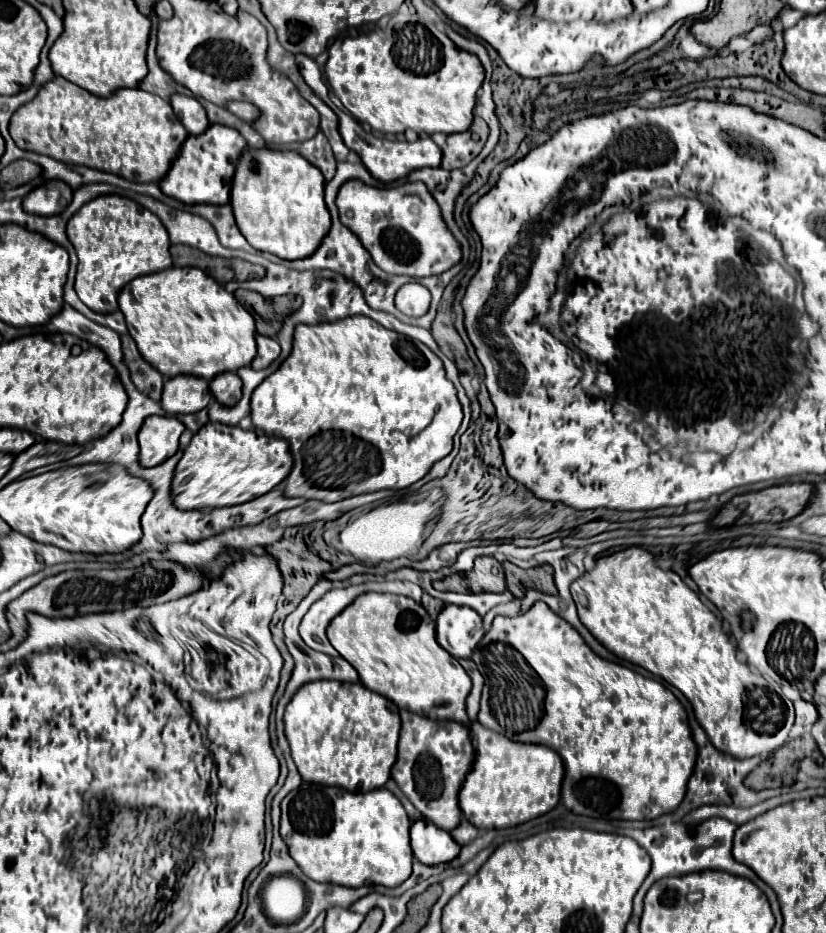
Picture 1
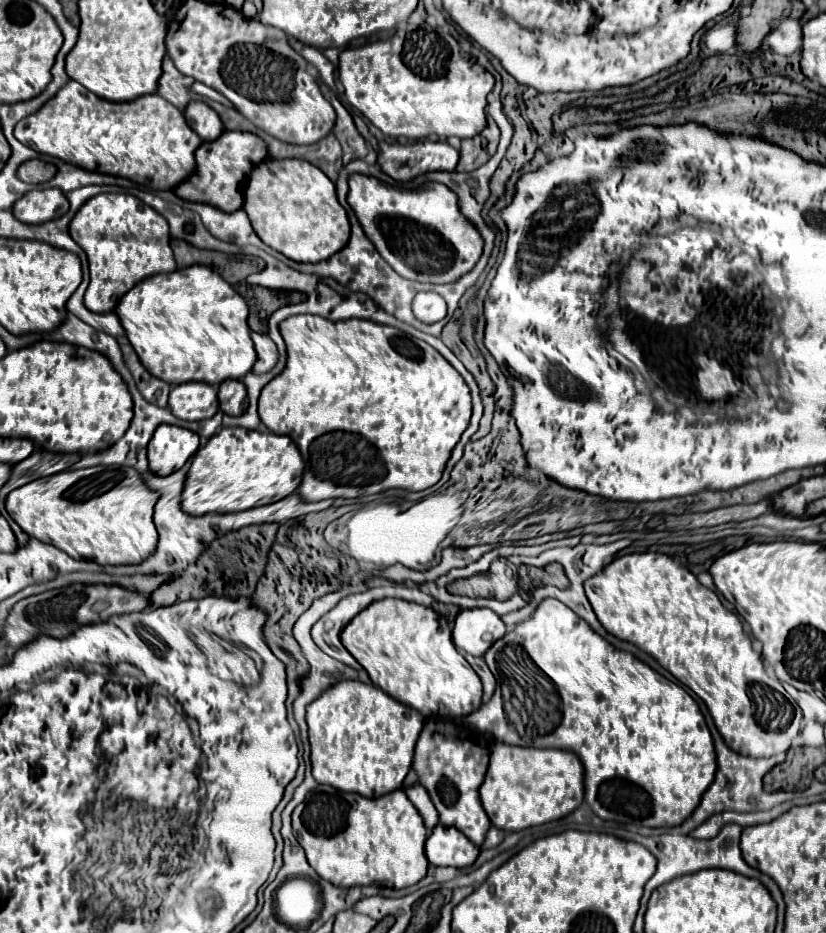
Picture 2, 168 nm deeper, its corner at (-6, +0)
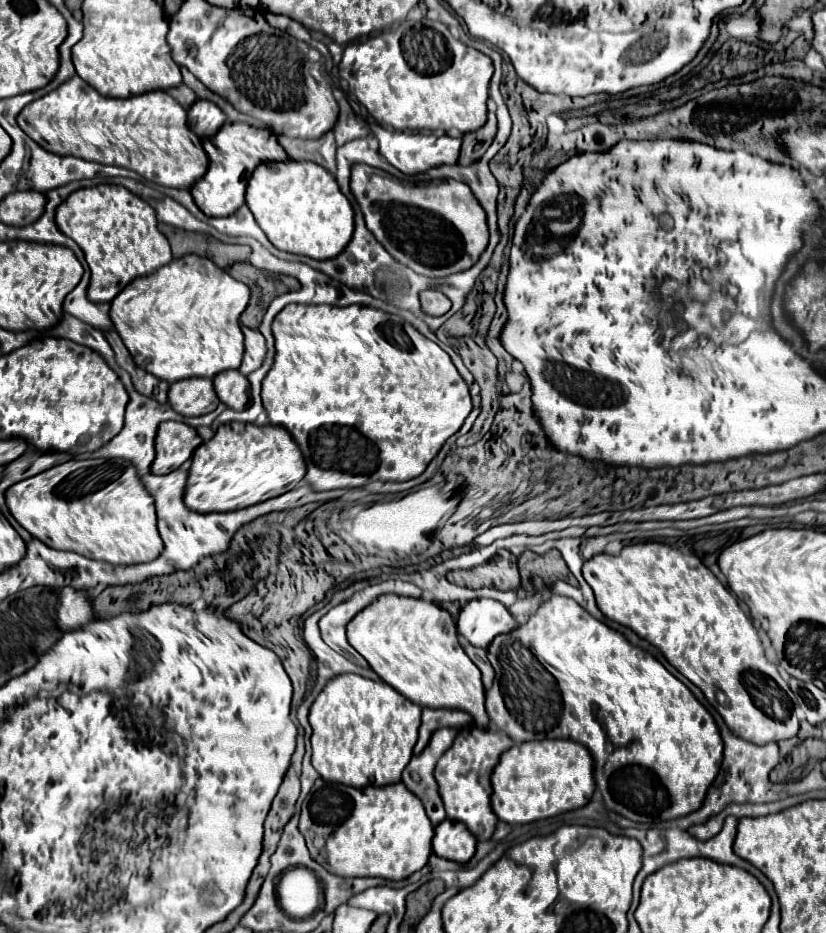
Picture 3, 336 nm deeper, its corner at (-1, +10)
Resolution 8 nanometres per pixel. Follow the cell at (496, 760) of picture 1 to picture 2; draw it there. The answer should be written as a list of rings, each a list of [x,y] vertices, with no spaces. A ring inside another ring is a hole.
[[[496,742],[484,784],[480,786],[480,798],[492,824],[506,832],[560,820],[584,802],[584,766],[568,750],[520,748]]]

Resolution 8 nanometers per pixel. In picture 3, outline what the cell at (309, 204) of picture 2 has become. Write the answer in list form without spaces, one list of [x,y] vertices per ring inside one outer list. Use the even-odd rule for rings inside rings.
[[[307,160],[263,162],[255,168],[245,190],[245,204],[275,248],[317,260],[339,254],[353,232],[353,208],[341,194],[333,174]]]

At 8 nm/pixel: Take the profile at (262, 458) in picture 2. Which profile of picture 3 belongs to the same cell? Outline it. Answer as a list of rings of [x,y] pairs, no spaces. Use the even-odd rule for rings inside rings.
[[[229,422],[219,426],[215,436],[195,450],[183,500],[195,512],[231,512],[281,496],[295,488],[303,476],[301,450],[283,426]]]

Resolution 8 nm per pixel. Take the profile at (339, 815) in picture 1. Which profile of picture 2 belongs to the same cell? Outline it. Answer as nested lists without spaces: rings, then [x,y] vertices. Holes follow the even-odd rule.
[[[332,786],[314,788],[302,804],[296,806],[292,814],[292,828],[296,840],[306,852],[310,866],[320,874],[320,878],[332,882],[334,886],[380,886],[380,888],[406,888],[420,882],[428,870],[428,858],[424,854],[426,826],[414,804],[406,798],[402,790],[394,790],[380,798],[364,798],[360,794],[340,792]]]

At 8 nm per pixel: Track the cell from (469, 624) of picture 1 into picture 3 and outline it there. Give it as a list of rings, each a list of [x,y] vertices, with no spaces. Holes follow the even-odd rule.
[[[477,598],[467,602],[461,608],[457,620],[457,632],[473,646],[481,648],[487,648],[497,634],[509,632],[515,626],[517,624],[511,618],[509,610],[497,600],[489,598]]]

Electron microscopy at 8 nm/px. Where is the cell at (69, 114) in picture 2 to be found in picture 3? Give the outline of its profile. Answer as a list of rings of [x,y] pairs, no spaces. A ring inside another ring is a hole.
[[[73,76],[57,90],[27,104],[17,116],[17,124],[29,138],[53,154],[75,154],[89,162],[129,168],[145,180],[169,188],[189,190],[191,184],[195,184],[195,180],[199,180],[207,170],[207,154],[203,152],[201,138],[187,126],[187,112],[163,90],[151,90],[133,98],[107,98],[85,84],[79,76]]]

